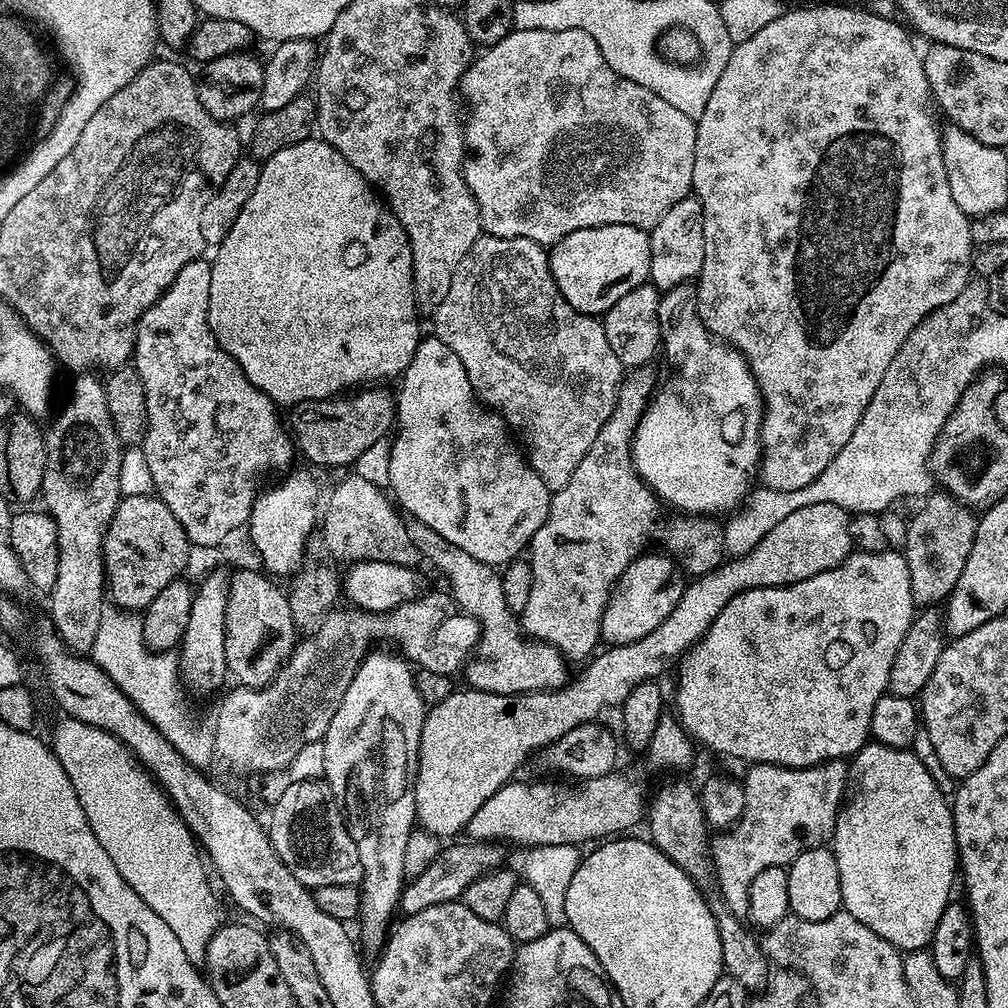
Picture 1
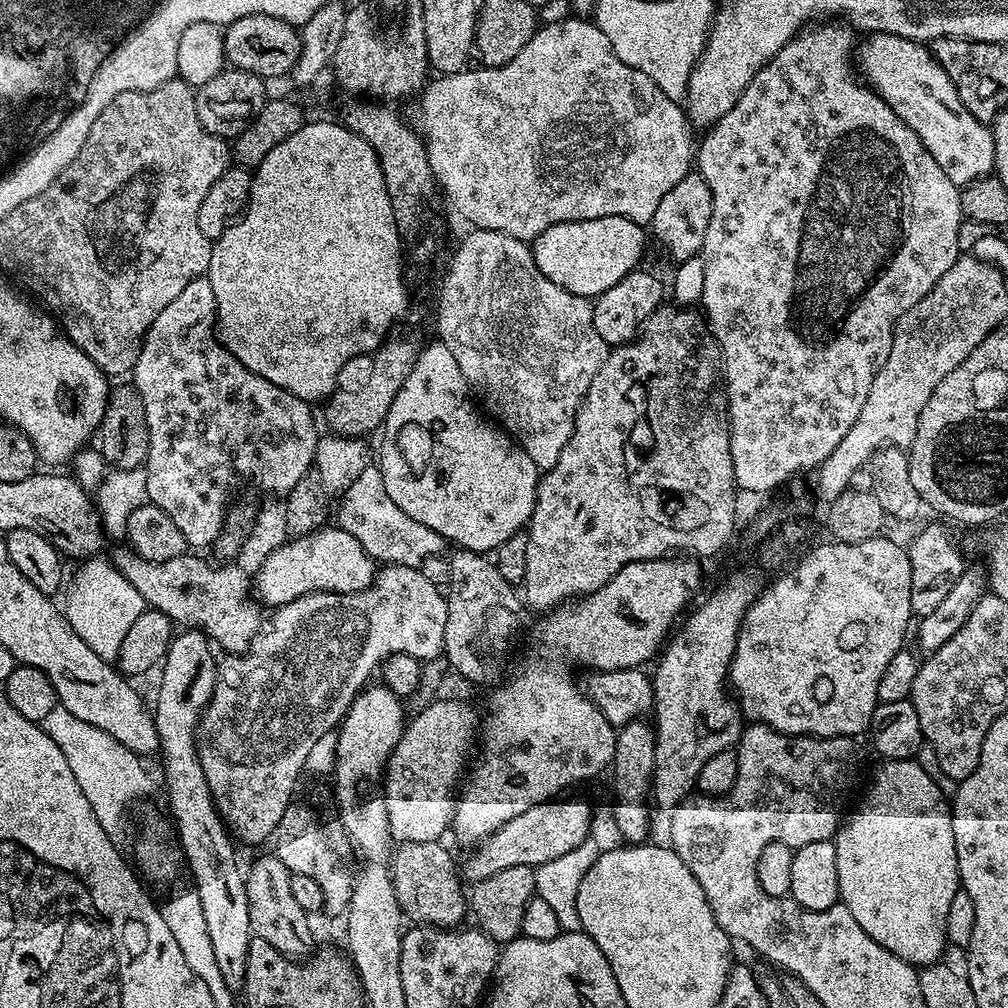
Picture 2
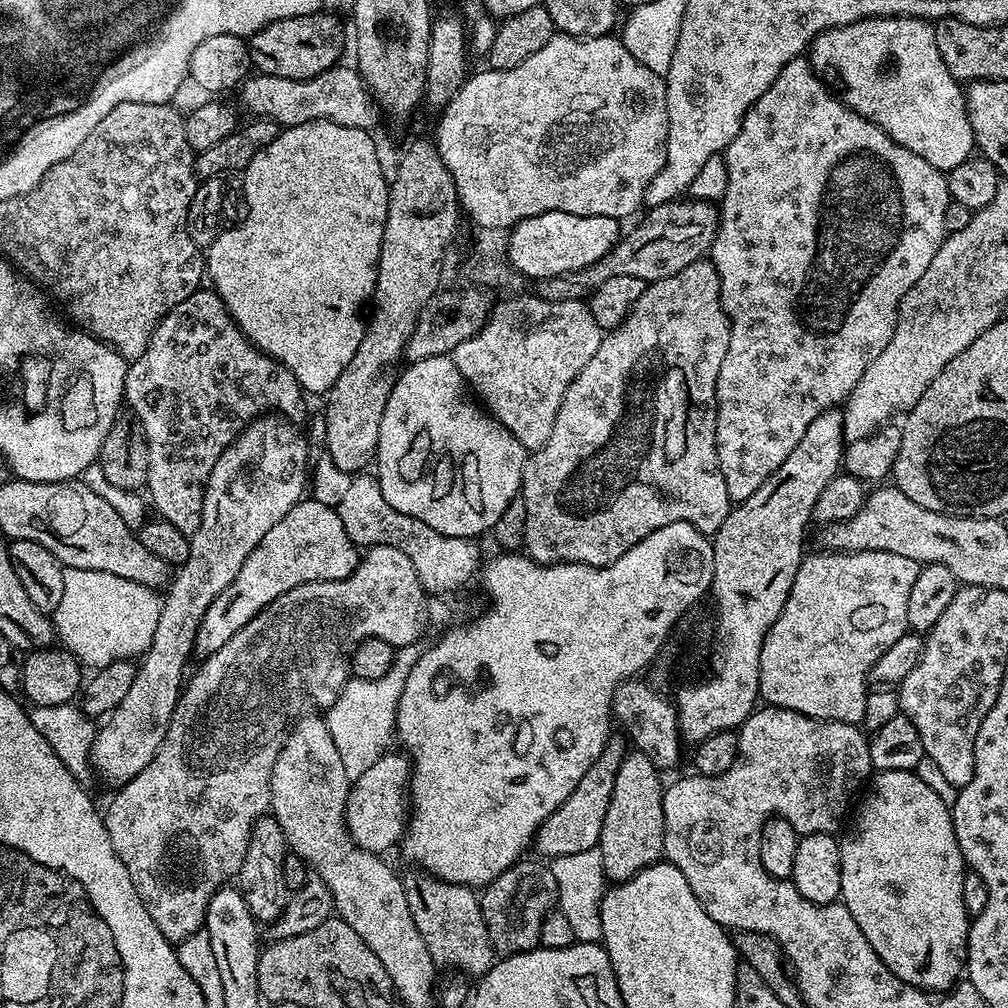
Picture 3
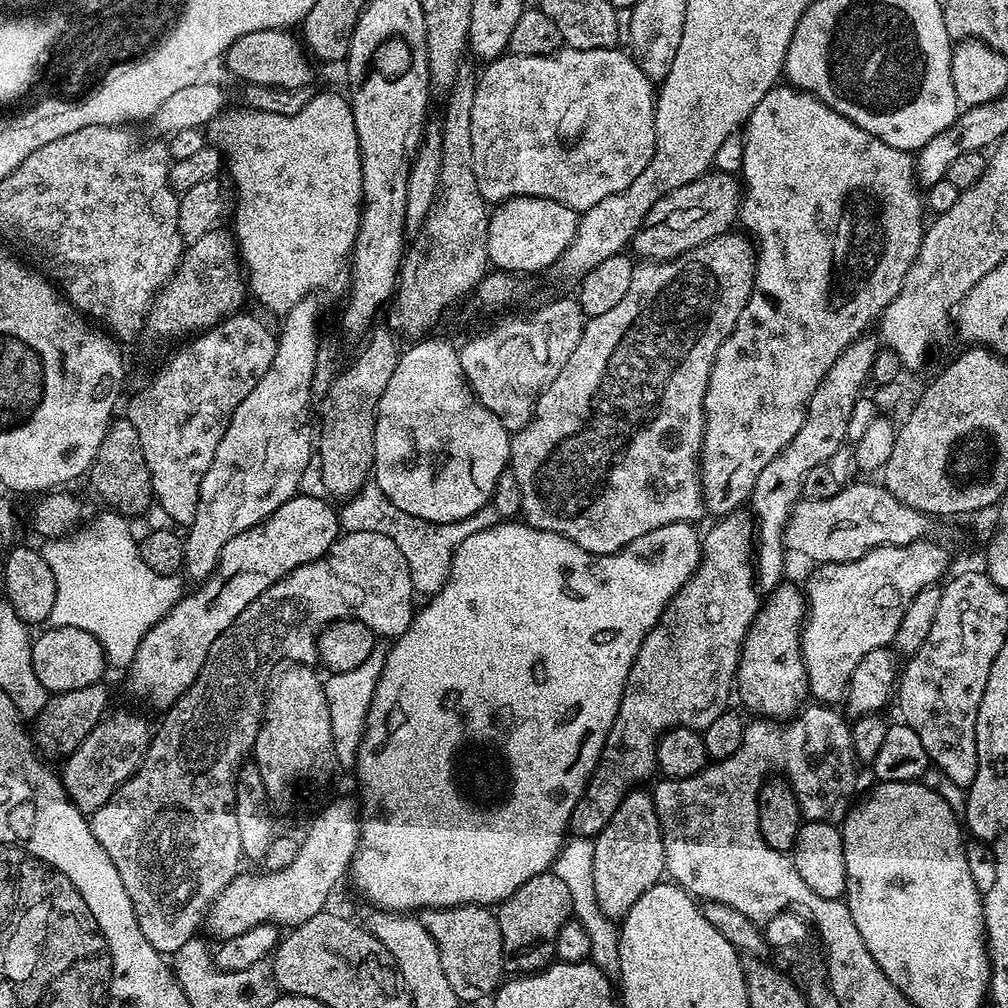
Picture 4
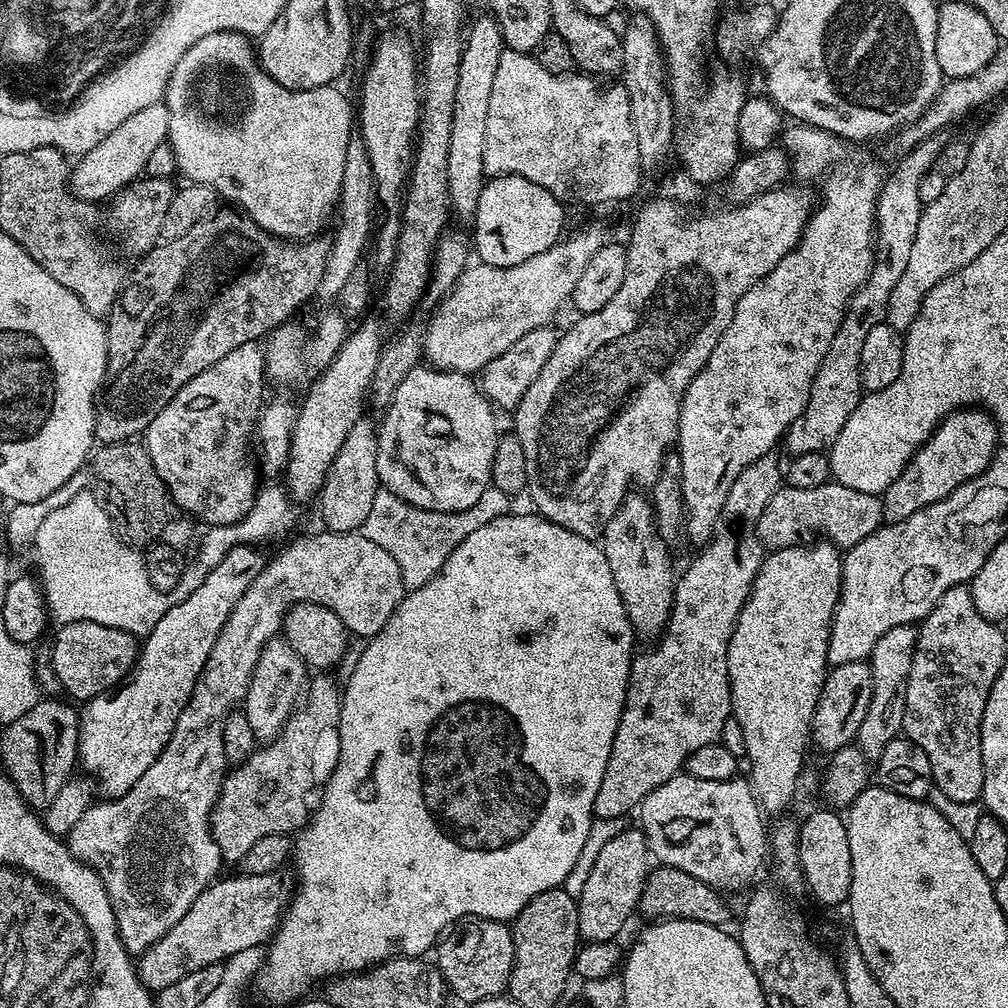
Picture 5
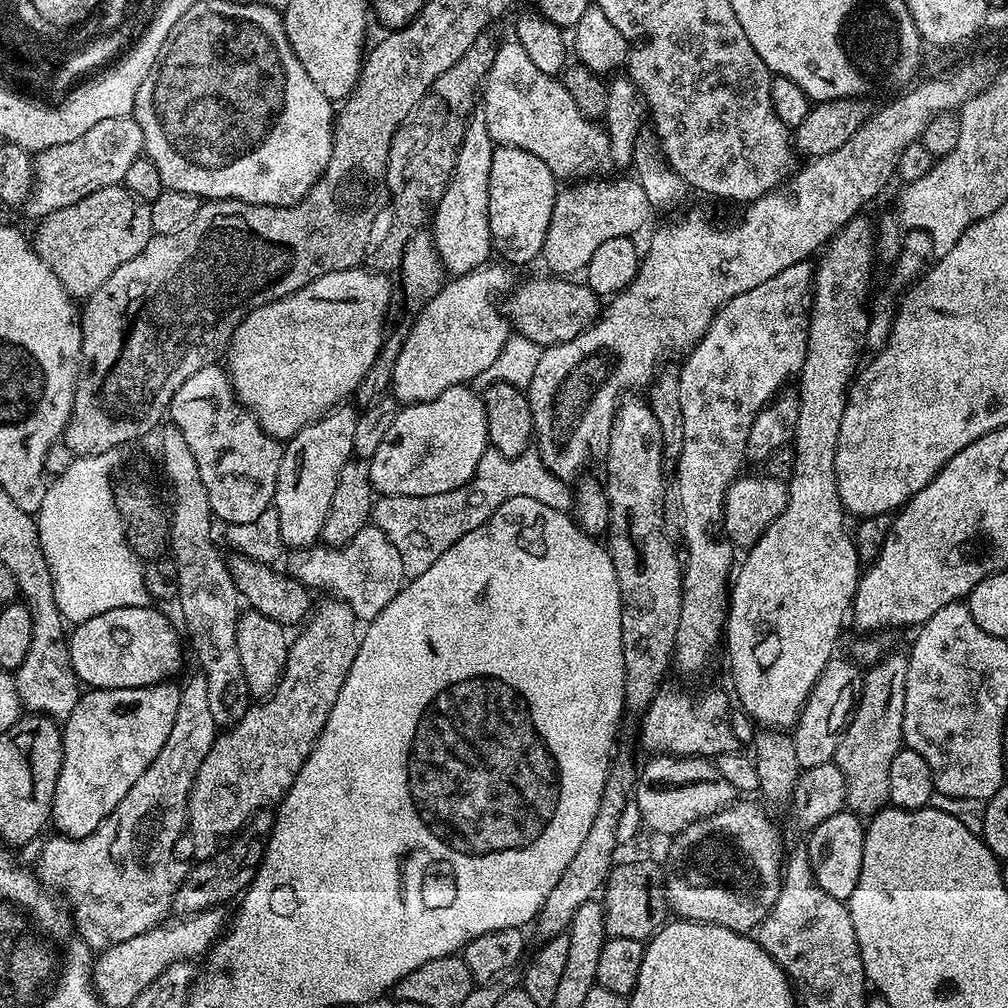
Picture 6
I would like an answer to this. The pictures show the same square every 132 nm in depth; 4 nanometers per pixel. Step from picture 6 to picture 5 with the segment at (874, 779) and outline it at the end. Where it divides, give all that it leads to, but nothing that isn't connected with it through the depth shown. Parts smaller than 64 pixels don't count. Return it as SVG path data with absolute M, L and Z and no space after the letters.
M903 624L902 626L894 626L894 630L886 630L886 634L882 634L882 638L878 638L878 642L874 642L874 650L866 661L872 667L874 690L870 698L870 710L866 710L866 718L862 718L862 726L858 726L858 734L854 743L856 747L862 750L862 754L870 762L875 762L880 757L882 750L886 750L886 746L890 746L890 742L901 735L904 727L906 682L910 678L910 666L914 662L917 631L916 624Z

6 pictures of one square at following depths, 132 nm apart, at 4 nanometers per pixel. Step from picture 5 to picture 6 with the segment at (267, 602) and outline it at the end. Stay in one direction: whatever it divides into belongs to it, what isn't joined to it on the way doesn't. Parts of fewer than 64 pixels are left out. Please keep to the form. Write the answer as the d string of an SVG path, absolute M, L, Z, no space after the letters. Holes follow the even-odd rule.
M366 526L354 534L354 538L341 548L320 546L315 549L316 561L313 562L312 576L320 588L329 588L329 593L335 594L348 604L356 615L357 621L371 622L400 593L406 583L402 558L398 558L398 550L374 526ZM193 674L188 681L183 681L180 684L178 714L174 717L174 727L170 729L170 738L166 738L166 746L162 746L162 750L158 750L158 758L154 758L154 762L150 762L146 774L142 774L142 778L138 778L138 782L134 782L134 786L130 786L130 794L126 794L126 798L122 798L122 802L118 802L118 806L104 819L102 826L98 826L98 830L94 830L94 834L90 834L84 840L71 840L68 836L52 834L49 840L45 839L43 841L41 856L38 857L34 865L35 875L45 888L59 894L70 905L70 915L75 935L81 936L88 943L89 948L103 950L114 946L118 942L126 942L130 938L138 938L138 934L146 934L146 930L155 928L157 924L167 917L164 915L170 912L172 899L176 897L178 886L182 886L186 871L186 864L176 860L176 856L172 851L175 850L176 843L180 840L180 835L183 832L185 835L186 829L189 827L188 795L192 789L198 766L202 766L202 758L206 758L206 754L210 754L210 746L216 741L217 735L218 729L214 722L214 717L210 714L210 702L206 695L206 678L199 674Z

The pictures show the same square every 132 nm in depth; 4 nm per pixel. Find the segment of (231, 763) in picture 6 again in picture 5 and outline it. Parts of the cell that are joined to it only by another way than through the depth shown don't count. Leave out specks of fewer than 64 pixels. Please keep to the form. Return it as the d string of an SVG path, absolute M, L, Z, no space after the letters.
M335 675L313 676L316 677L307 681L302 702L297 703L296 711L276 739L257 747L246 762L235 765L225 775L220 797L212 807L211 826L221 857L232 866L239 865L250 846L258 838L266 838L266 834L299 833L314 811L312 787L316 784L316 772L312 769L312 751L327 728L335 729L339 725L342 688Z

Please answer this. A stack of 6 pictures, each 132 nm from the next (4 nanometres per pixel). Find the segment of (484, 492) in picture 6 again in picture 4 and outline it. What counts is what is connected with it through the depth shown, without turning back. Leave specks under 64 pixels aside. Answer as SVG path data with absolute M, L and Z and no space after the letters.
M374 482L363 484L353 496L347 497L341 504L344 504L342 506L339 505L338 508L341 529L344 532L386 534L386 538L390 538L390 542L394 542L394 546L398 546L398 550L402 550L402 558L406 558L406 562L410 566L413 589L429 594L435 594L442 590L442 586L450 574L450 566L458 546L462 546L462 542L466 542L466 538L471 538L473 534L478 534L478 530L492 528L498 523L496 511L490 506L478 510L474 514L470 514L470 518L462 518L458 522L446 522L445 524L426 522L426 518L414 518L414 514L406 514L406 510L398 510L398 506L394 506L394 502L390 502L390 498L386 498L386 494L382 494L382 490Z

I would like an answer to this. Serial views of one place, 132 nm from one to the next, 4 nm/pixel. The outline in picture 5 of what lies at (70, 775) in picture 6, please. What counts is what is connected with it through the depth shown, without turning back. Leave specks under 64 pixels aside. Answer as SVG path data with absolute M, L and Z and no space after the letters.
M250 544L234 546L222 562L206 575L206 580L198 590L172 606L166 614L162 614L162 618L158 618L148 635L143 637L136 664L127 676L110 690L83 701L79 709L80 733L76 754L79 767L84 767L100 783L101 797L119 798L130 791L134 782L138 782L138 778L142 778L142 774L154 766L166 742L170 742L170 734L174 734L174 726L178 726L178 714L182 714L186 702L190 702L190 694L206 666L206 658L210 658L210 650L214 650L214 642L222 626L226 626L226 618L230 618L238 598L246 594L250 582L258 578L265 566L266 556L259 551L259 547Z

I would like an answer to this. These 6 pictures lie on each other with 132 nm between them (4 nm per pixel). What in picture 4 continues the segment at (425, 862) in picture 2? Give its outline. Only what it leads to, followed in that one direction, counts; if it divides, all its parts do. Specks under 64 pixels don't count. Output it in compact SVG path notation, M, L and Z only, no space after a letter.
M459 904L457 908L425 908L419 913L418 919L422 926L426 926L430 938L434 938L438 946L442 971L446 973L446 982L450 982L450 990L454 990L457 1001L484 999L487 1001L500 987L502 977L505 975L503 972L506 972L502 934L498 930L495 911L491 907L479 904Z

